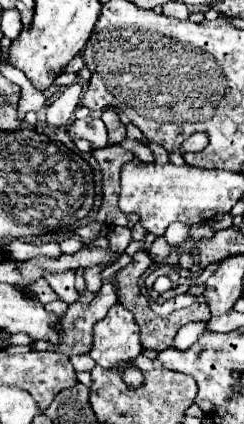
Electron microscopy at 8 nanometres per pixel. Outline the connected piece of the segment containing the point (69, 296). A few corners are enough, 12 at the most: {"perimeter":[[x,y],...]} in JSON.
{"perimeter":[[74,270],[46,276],[50,288],[68,304],[78,300]]}

